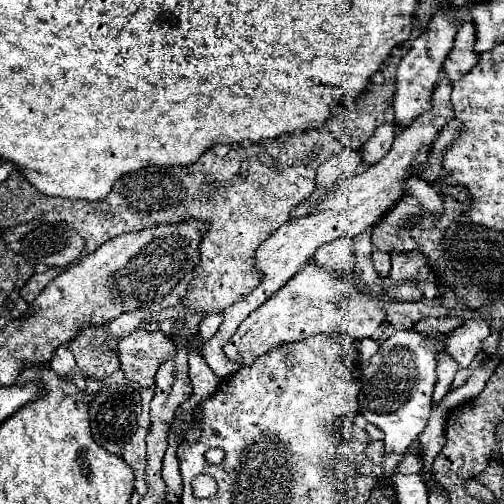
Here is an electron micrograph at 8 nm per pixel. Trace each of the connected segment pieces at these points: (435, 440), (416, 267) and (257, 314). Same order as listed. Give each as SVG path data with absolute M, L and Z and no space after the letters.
M438 405L432 409L430 419L426 429L422 431L422 435L418 437L420 441L420 449L422 449L422 459L424 459L424 469L422 469L422 481L428 489L432 489L434 483L434 475L432 475L432 463L436 459L436 455L442 451L444 445L444 419L446 413L442 413L438 409Z
M392 253L392 281L416 281L422 289L422 299L434 299L438 295L438 285L432 271L426 267L428 259L424 255L396 255Z
M310 261L306 269L298 271L276 295L272 295L240 323L238 331L224 345L226 357L246 367L282 343L302 341L310 335L346 333L354 339L370 337L382 325L386 313L368 295L356 293L354 287L346 287L342 279L345 279L344 275L333 275Z

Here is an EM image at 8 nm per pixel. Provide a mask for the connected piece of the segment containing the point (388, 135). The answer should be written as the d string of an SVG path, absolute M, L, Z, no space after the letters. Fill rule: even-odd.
M384 123L380 125L374 135L362 145L362 161L364 163L378 163L392 147L392 141L394 141L394 135L396 135L396 127L394 123Z

